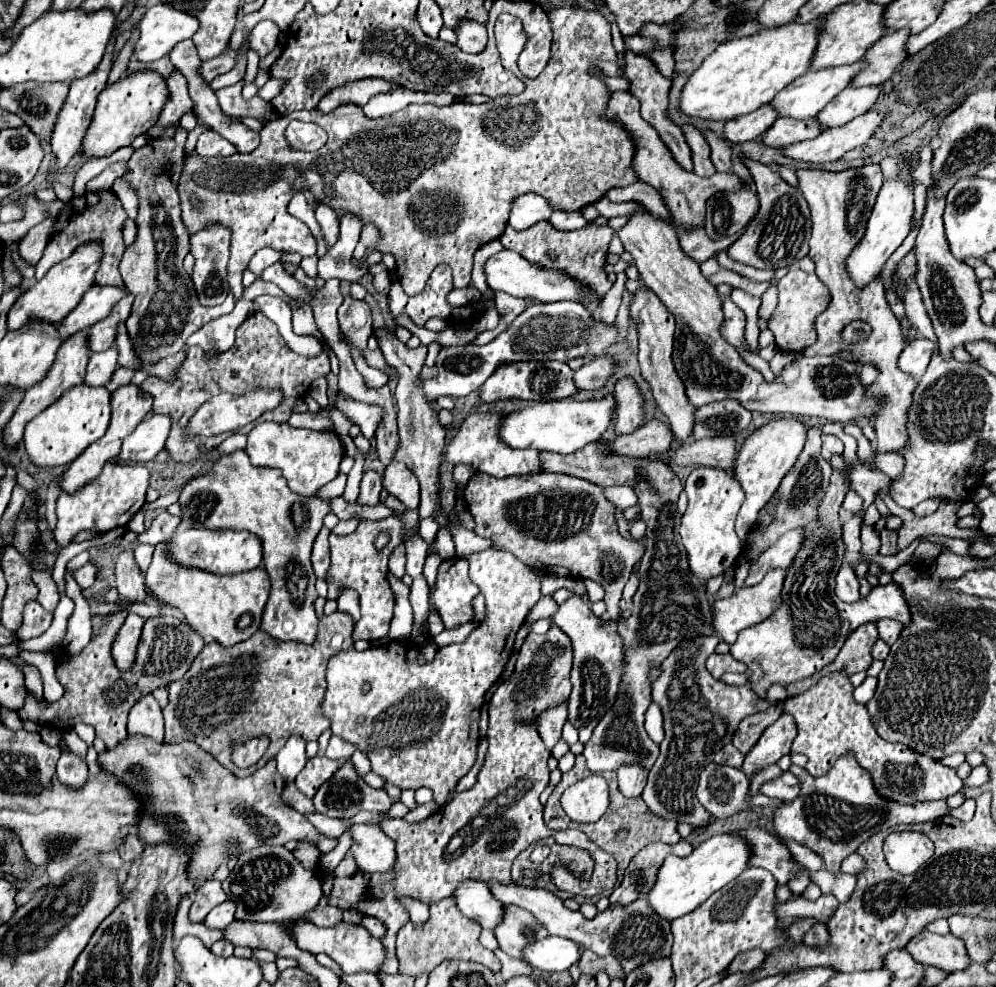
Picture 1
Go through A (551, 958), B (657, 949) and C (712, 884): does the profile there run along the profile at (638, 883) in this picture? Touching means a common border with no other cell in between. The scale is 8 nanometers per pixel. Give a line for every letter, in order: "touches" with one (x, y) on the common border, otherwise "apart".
A: apart
B: touches (626, 903)
C: touches (661, 864)

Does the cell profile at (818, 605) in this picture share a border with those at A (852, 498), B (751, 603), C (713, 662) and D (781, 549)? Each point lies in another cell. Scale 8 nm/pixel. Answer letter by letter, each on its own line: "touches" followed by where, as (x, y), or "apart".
A: touches (844, 497)
B: touches (767, 616)
C: touches (739, 660)
D: touches (797, 550)

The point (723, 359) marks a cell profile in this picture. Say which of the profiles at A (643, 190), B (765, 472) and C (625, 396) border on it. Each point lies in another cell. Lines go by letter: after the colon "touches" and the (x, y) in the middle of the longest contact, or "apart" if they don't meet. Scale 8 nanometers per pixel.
A: touches (654, 213)
B: touches (791, 415)
C: apart

